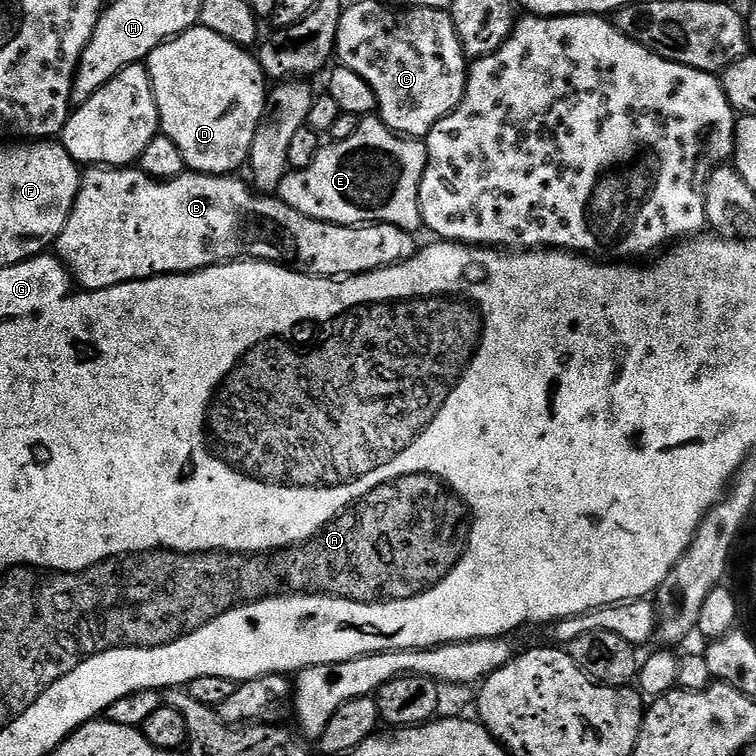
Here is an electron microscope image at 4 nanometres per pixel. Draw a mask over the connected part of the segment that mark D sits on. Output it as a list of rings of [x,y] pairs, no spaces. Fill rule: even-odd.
[[[197,26],[187,28],[181,36],[174,36],[171,40],[166,40],[163,44],[158,45],[148,56],[146,67],[150,74],[150,82],[152,83],[158,114],[160,115],[160,132],[168,136],[170,142],[174,142],[174,146],[178,146],[178,150],[182,152],[185,165],[193,172],[205,172],[211,176],[226,176],[235,173],[237,171],[235,168],[243,169],[248,162],[254,134],[258,130],[260,119],[264,116],[264,101],[266,99],[264,84],[266,85],[266,77],[264,71],[260,69],[259,59],[249,49],[239,48],[234,42],[222,38],[222,34],[214,34],[214,30],[206,30]]]

